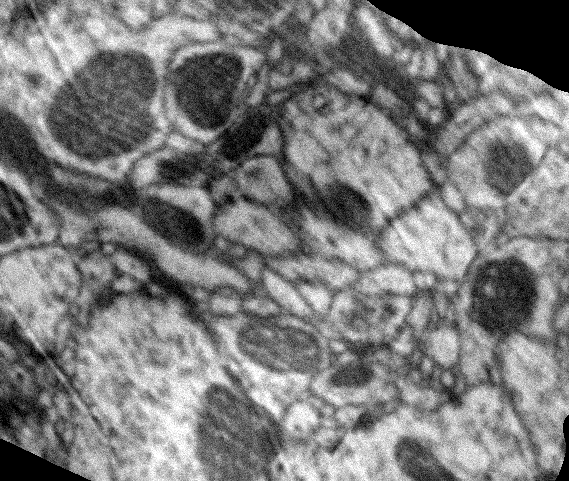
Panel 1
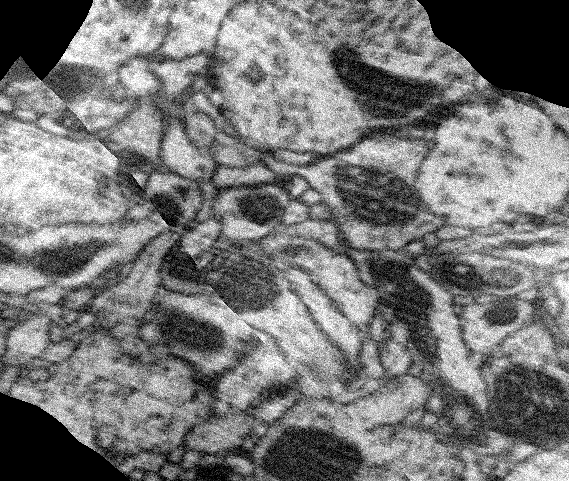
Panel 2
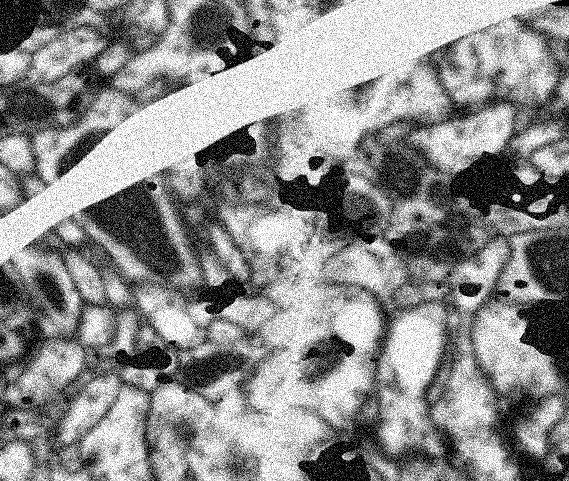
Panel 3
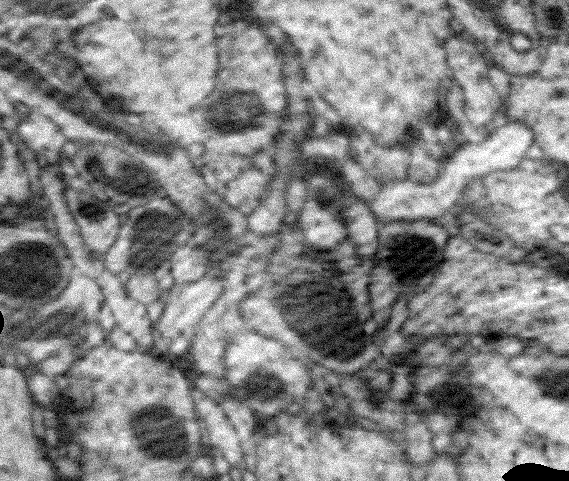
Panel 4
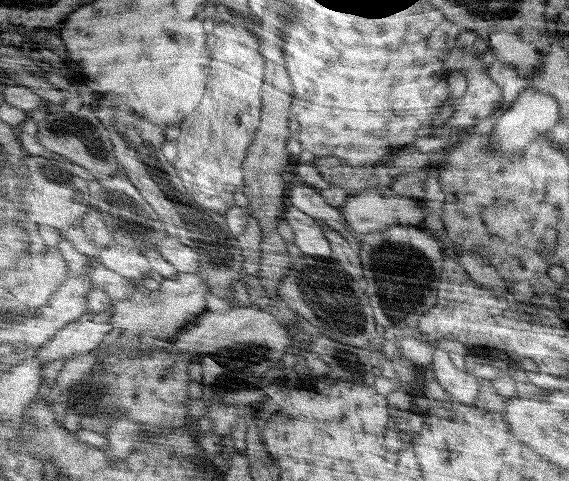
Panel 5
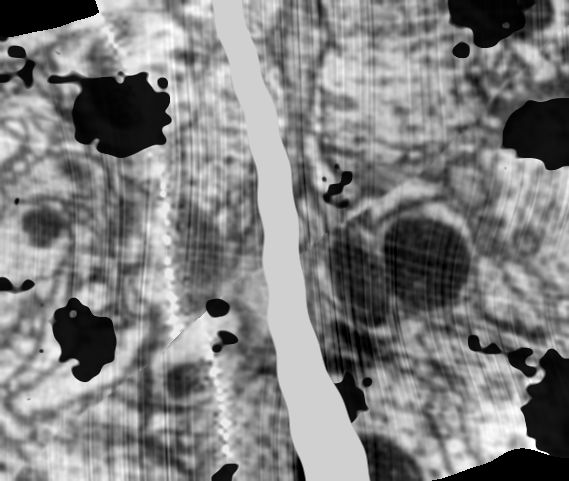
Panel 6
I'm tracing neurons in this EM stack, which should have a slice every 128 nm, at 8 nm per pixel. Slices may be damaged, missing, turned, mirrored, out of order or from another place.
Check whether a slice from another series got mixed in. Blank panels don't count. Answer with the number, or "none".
3

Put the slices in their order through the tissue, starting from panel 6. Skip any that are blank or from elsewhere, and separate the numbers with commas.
6, 5, 4, 2, 1

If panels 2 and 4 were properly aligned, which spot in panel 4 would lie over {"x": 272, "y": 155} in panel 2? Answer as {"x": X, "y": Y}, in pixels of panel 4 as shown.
{"x": 350, "y": 134}

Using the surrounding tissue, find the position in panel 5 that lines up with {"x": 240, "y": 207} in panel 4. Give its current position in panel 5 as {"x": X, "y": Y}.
{"x": 215, "y": 209}

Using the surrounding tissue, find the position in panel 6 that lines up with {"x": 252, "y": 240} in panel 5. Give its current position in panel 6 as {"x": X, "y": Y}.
{"x": 235, "y": 237}

